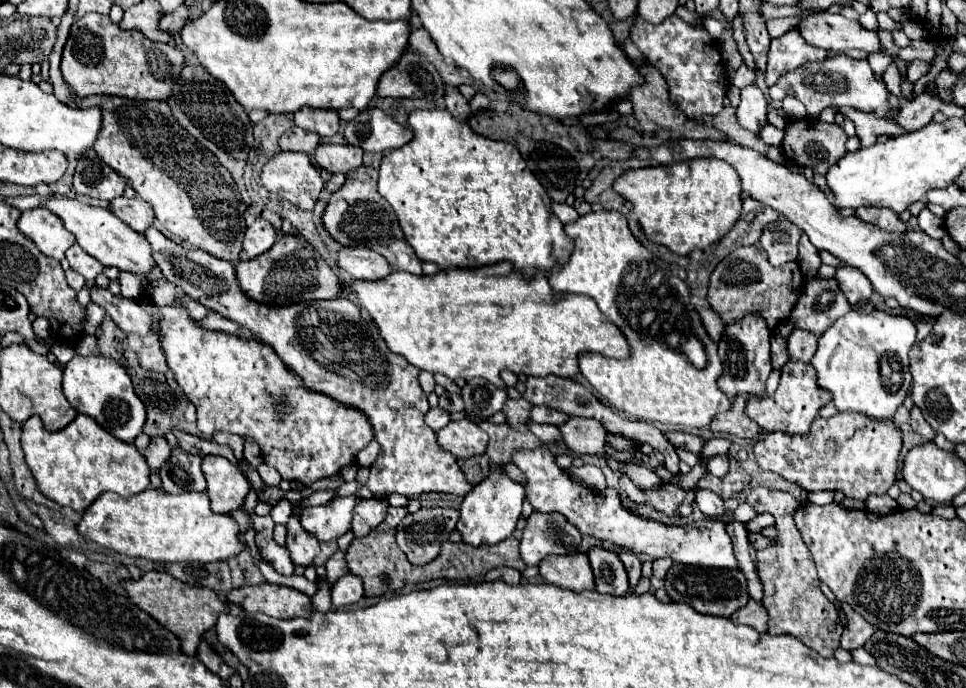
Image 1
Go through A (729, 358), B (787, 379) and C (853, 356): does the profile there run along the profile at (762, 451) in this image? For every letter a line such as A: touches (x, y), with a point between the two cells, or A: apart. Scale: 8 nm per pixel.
A: apart
B: touches (793, 434)
C: touches (866, 416)

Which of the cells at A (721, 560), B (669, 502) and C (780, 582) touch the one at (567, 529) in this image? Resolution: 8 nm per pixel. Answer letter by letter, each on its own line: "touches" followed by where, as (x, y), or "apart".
A: touches (565, 519)
B: apart
C: apart

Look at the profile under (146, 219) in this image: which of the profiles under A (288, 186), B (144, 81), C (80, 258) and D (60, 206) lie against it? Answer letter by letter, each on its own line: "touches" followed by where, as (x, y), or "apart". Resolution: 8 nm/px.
A: apart
B: apart
C: apart
D: touches (125, 222)

